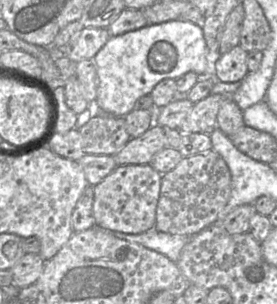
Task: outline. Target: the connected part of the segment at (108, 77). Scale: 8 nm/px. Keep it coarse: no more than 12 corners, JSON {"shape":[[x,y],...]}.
{"shape":[[203,28],[112,36],[93,58],[96,108],[125,117],[163,79],[208,75]]}

